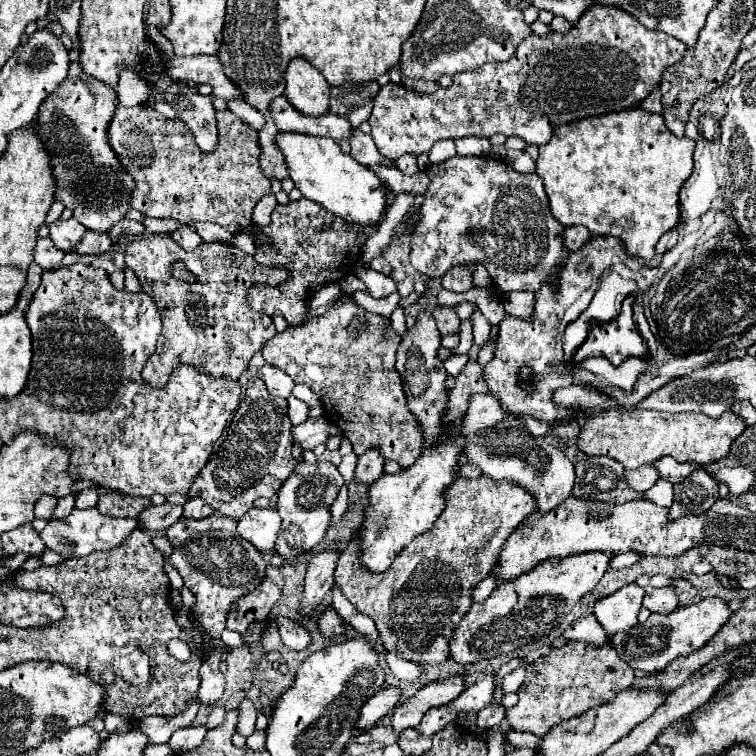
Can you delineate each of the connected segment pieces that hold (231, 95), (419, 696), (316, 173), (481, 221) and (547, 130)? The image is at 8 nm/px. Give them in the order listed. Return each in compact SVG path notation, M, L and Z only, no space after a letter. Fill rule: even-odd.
M213 55L173 57L165 63L165 73L183 83L207 83L213 87L213 95L221 99L241 99L239 89L225 77L223 65Z
M463 675L447 677L421 687L413 697L409 697L403 705L399 705L393 711L391 721L395 733L401 733L405 727L415 727L429 709L451 703L463 689L465 689Z
M279 131L275 143L285 155L289 179L303 193L303 197L359 225L373 225L381 219L387 195L383 181L369 167L359 165L351 155L341 153L337 141L327 137L309 137L293 131Z
M455 155L443 163L429 165L429 187L423 195L421 219L411 233L411 263L427 277L443 277L453 265L483 265L493 281L497 297L511 291L541 289L541 283L553 281L557 269L565 265L569 251L563 243L565 227L551 215L547 193L537 173L519 173L501 157L461 157Z
M593 5L581 15L581 21L577 21L569 33L561 35L551 31L543 37L531 35L517 47L517 53L513 53L509 61L489 63L469 73L457 73L449 89L421 95L415 91L407 91L401 85L387 83L379 89L373 101L373 113L369 117L371 137L379 153L393 161L405 153L429 153L433 143L441 139L461 139L469 135L487 139L495 133L517 135L529 145L541 147L549 141L553 125L565 125L577 119L637 107L659 85L663 71L669 65L681 61L685 49L687 47L675 37L667 37L661 31L645 29L633 15L625 13L623 9Z

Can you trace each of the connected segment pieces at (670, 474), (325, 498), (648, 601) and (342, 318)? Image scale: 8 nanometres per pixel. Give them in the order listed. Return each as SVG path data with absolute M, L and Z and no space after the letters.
M663 457L661 461L653 463L657 467L657 471L661 473L663 479L671 481L671 483L679 483L685 477L689 477L689 473L693 473L693 469L699 469L699 465L689 465L689 463L677 463L673 457Z
M301 463L297 465L293 477L289 477L279 495L277 495L277 511L283 519L281 533L275 541L275 553L283 557L297 557L315 545L319 545L331 525L331 505L337 499L339 489L343 487L341 473L333 463Z
M671 587L665 589L645 589L645 599L643 599L643 607L647 607L653 613L673 613L679 607L679 599L677 593Z
M347 297L339 299L323 315L311 317L299 327L287 327L287 331L275 335L263 347L263 355L267 363L285 371L295 383L305 383L313 393L319 395L319 401L325 409L325 419L337 425L343 435L347 435L357 455L369 449L379 449L385 459L397 461L401 467L409 467L419 457L423 437L421 425L417 425L417 417L411 417L413 413L409 413L405 405L401 377L395 369L395 351L399 347L399 341L401 337L393 331L387 317L373 315Z

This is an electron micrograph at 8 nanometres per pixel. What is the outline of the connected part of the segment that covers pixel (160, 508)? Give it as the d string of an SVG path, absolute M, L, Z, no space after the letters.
M163 503L163 505L153 505L141 513L141 527L147 531L165 531L169 525L177 523L177 519L183 517L183 507L173 505L173 503Z

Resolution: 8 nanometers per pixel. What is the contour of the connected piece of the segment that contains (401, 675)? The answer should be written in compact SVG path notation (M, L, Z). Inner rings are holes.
M385 651L385 659L387 659L387 665L391 667L391 671L393 671L393 675L395 675L397 679L417 681L417 679L421 677L419 665L409 663L407 659L401 659L401 657L397 657L397 655L393 655L393 653L387 653L387 651Z

